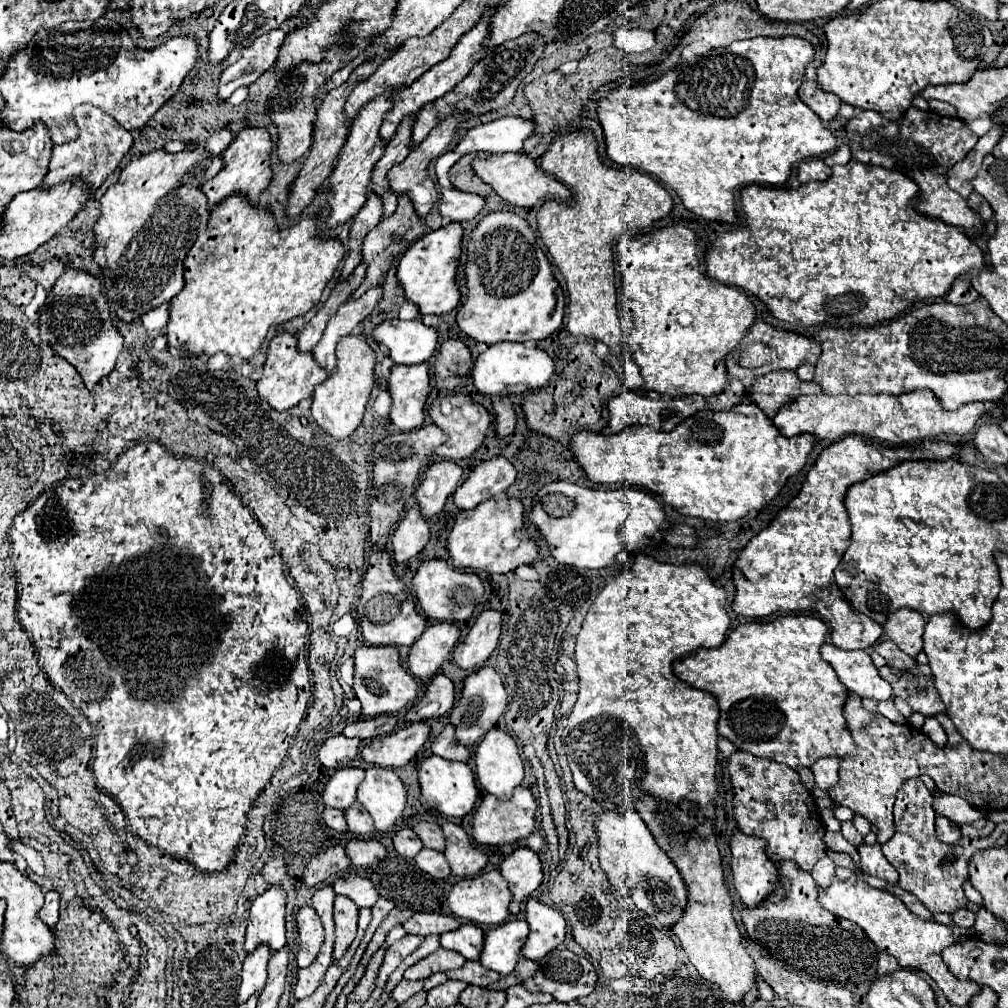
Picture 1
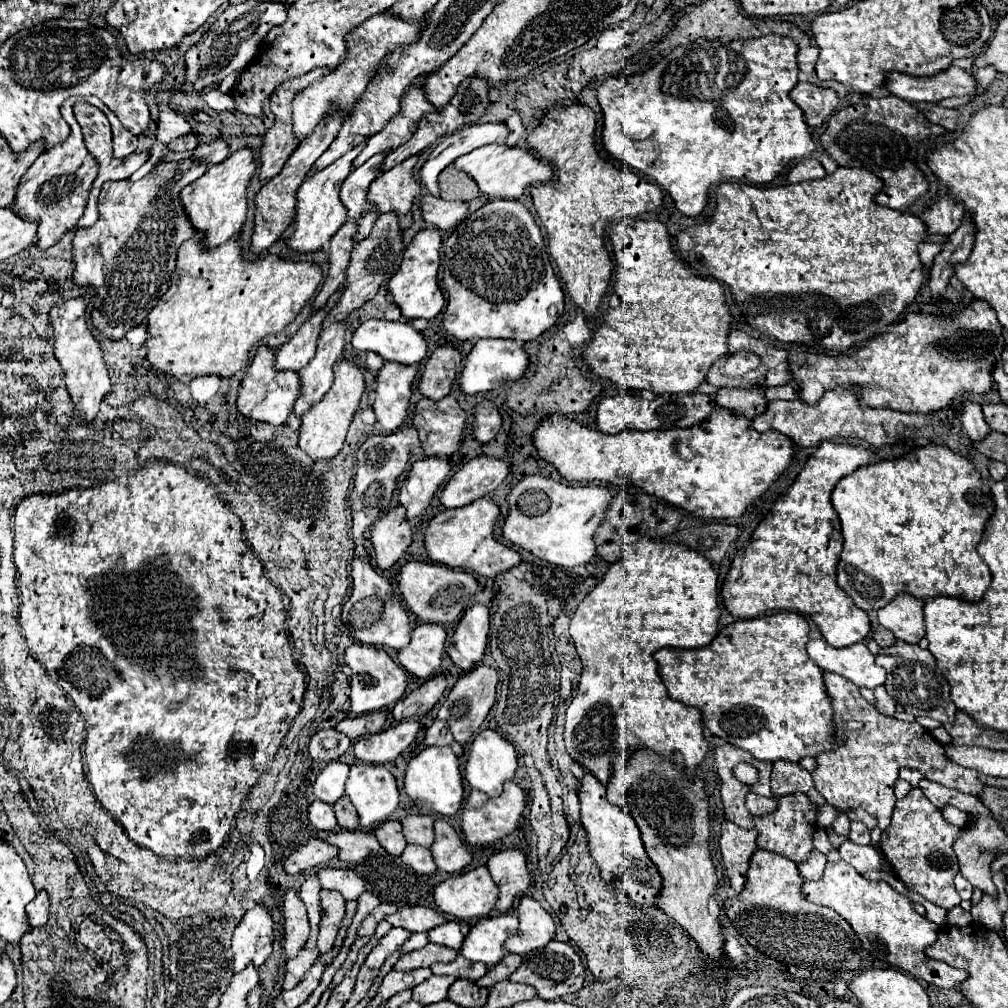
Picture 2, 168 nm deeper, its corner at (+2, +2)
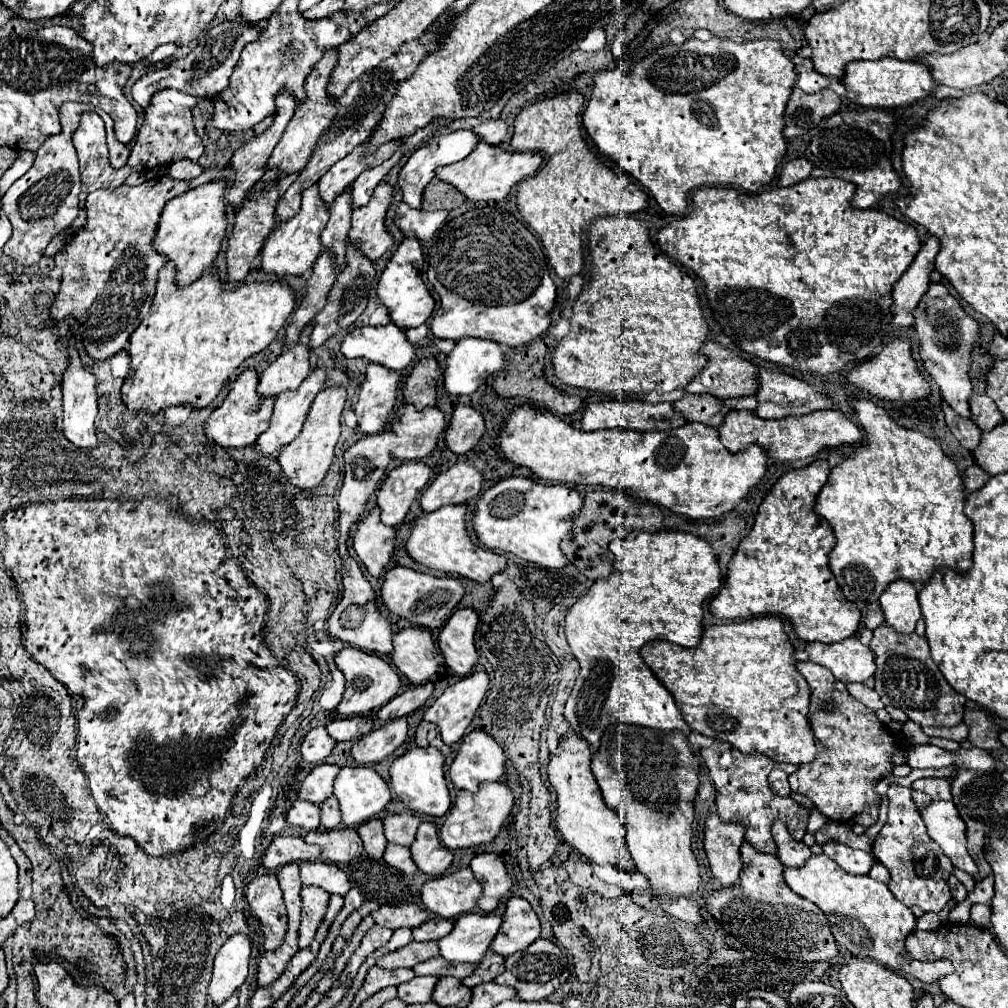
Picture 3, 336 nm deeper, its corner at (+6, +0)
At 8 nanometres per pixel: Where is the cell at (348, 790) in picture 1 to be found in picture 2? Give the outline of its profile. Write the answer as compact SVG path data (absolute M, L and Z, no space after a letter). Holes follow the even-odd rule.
M329 762L313 784L313 794L327 804L335 804L345 796L345 782L349 778L349 766L343 762Z

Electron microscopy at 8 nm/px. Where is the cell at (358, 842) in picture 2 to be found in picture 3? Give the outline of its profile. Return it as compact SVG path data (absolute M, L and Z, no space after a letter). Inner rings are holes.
M353 828L345 830L329 830L329 832L307 832L303 834L303 840L307 844L315 844L321 848L321 858L325 862L341 864L349 862L351 858L359 856L363 852L363 842Z

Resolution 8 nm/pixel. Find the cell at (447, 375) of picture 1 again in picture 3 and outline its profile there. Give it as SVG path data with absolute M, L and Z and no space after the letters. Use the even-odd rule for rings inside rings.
M433 358L419 360L403 384L405 402L413 404L417 410L423 410L425 406L435 406L437 378L439 378L437 362Z

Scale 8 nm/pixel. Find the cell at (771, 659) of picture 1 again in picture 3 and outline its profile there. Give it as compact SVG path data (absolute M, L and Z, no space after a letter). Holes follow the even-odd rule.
M757 616L743 622L709 626L703 630L703 638L697 648L681 648L679 644L665 640L651 640L641 648L639 654L663 682L663 686L673 694L691 730L715 740L729 742L743 754L759 750L777 764L807 764L817 758L821 746L819 740L811 734L811 724L807 718L807 682L795 670L795 650L783 632L781 618Z

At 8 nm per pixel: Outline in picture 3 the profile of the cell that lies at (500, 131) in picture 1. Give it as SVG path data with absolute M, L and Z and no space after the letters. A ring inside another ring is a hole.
M455 130L455 132L447 132L447 134L439 134L439 136L429 138L421 148L417 148L417 150L407 158L405 166L399 170L397 184L399 184L403 202L409 204L411 208L419 208L419 206L421 206L421 200L423 200L423 190L425 190L425 186L431 182L433 172L435 172L439 166L447 166L447 164L453 164L453 162L463 160L477 142L479 142L479 138L477 138L471 130Z

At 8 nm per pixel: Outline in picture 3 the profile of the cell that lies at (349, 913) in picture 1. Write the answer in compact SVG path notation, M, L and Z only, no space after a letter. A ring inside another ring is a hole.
M303 886L301 890L301 926L299 926L299 948L307 948L311 940L315 938L315 932L325 916L329 894L325 890L319 890L317 886Z

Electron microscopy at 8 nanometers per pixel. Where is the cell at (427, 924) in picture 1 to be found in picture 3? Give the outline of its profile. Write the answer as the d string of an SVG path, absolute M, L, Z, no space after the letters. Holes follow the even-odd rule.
M401 904L401 906L381 906L379 910L371 912L375 924L383 928L415 928L427 922L427 912L417 904Z

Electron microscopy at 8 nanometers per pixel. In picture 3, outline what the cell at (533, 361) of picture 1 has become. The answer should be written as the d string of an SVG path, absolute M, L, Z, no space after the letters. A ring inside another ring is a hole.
M457 340L445 358L443 382L451 396L473 394L491 374L503 370L501 346L491 340Z

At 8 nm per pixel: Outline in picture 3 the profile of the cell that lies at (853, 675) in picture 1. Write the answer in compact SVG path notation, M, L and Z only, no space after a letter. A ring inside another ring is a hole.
M847 638L837 644L807 642L805 652L811 662L817 662L833 672L845 684L865 682L875 674L875 654L857 638Z

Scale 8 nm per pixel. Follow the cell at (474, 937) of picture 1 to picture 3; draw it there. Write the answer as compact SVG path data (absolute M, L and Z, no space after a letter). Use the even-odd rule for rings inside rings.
M429 918L421 926L413 928L413 938L415 940L439 940L439 938L447 936L451 932L451 928L453 928L453 920Z

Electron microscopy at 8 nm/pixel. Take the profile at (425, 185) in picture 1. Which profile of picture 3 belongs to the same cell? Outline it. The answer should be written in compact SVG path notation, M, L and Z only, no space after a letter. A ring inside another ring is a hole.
M379 184L369 204L355 208L351 216L349 242L355 244L359 252L367 256L371 262L379 260L393 246L393 238L383 224L391 198L393 198L393 188L389 184Z

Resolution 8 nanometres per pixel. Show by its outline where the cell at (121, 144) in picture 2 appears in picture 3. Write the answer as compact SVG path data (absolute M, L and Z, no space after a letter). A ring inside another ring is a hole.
M65 102L63 110L61 110L61 114L65 114L65 128L61 130L61 134L51 136L41 144L41 148L37 150L37 158L35 158L33 168L25 176L21 176L7 190L7 194L1 198L3 210L5 210L5 214L7 214L7 218L13 226L13 234L7 240L7 244L3 246L3 252L7 256L11 256L15 262L23 264L23 266L37 264L39 258L43 256L45 246L49 244L49 240L53 236L57 236L59 232L63 232L67 226L71 226L71 222L77 218L77 212L79 212L77 196L79 196L81 182L79 182L79 170L77 170L79 168L77 154L75 154L75 146L73 146L71 136L77 130L81 114L85 110L97 112L105 122L111 166L117 170L117 168L123 168L127 164L129 148L125 144L117 142L115 132L113 132L111 116L107 112L95 108L95 106L87 106L87 104L81 104L81 102Z

